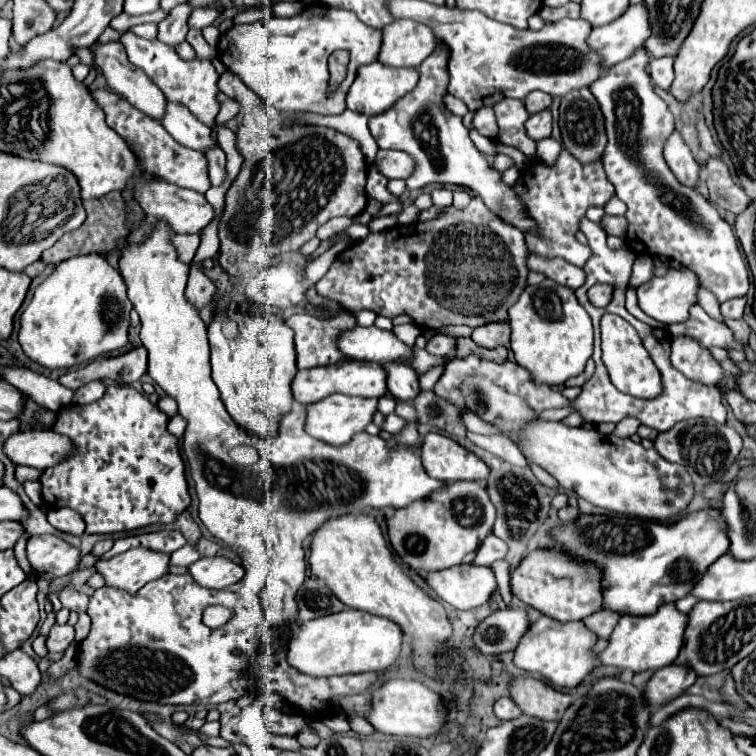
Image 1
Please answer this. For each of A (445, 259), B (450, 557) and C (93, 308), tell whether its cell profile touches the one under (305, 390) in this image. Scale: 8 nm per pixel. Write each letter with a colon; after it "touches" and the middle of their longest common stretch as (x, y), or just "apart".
A: apart
B: apart
C: apart

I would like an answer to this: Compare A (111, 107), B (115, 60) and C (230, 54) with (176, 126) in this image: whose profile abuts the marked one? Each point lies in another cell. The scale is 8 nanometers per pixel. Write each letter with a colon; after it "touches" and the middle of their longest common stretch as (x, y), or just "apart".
A: touches (178, 141)
B: touches (165, 112)
C: apart

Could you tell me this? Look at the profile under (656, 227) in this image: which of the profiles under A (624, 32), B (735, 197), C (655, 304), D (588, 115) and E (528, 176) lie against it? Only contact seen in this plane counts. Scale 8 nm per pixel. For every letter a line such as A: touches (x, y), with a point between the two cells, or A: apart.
A: touches (624, 59)
B: touches (714, 204)
C: touches (694, 272)
D: touches (602, 118)
E: touches (607, 177)

